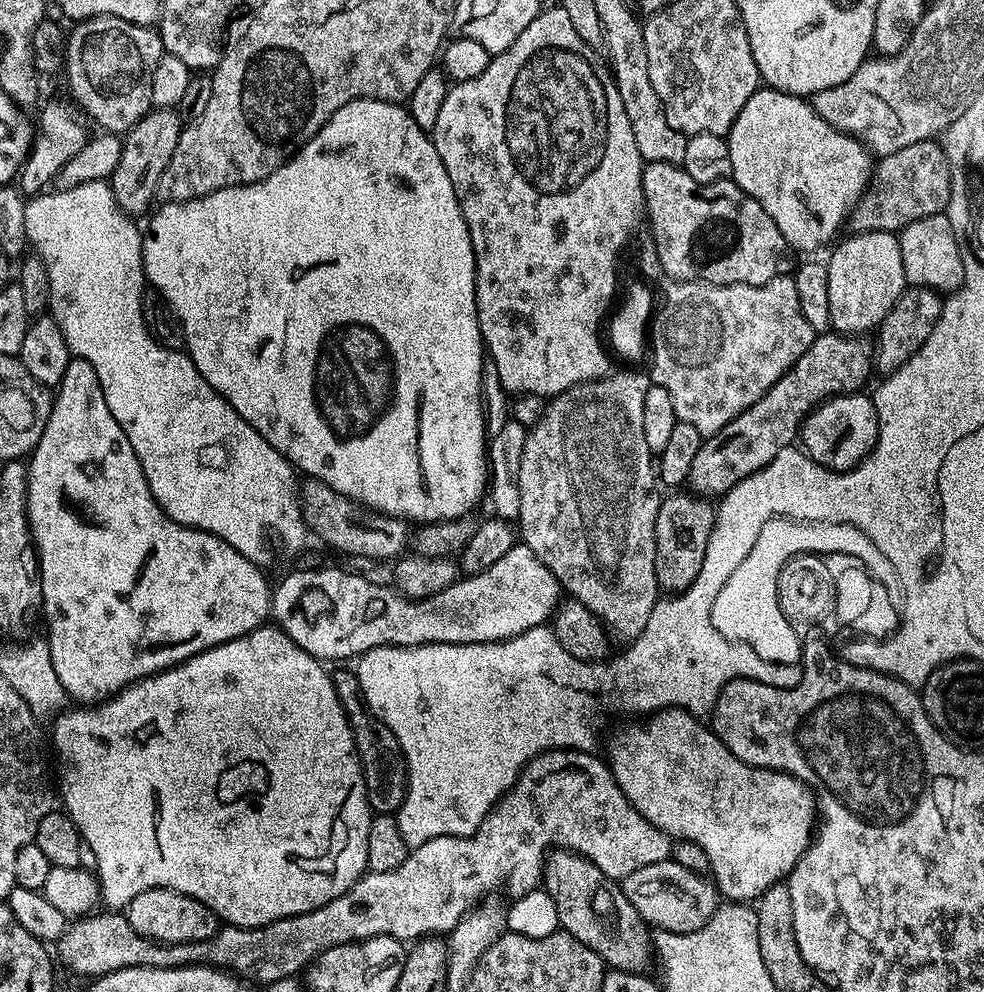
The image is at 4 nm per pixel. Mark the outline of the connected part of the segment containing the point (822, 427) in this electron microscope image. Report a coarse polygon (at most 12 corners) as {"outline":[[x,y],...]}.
{"outline":[[871,395],[831,396],[798,440],[814,462],[848,472],[879,433]]}

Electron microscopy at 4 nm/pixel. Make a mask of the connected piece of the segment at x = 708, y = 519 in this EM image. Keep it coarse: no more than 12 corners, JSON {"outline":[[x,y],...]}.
{"outline":[[684,490],[654,518],[654,574],[665,593],[702,570],[716,508]]}

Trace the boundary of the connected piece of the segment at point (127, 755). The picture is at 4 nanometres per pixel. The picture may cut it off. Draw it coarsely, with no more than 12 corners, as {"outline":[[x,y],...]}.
{"outline":[[258,627],[51,721],[105,909],[364,875],[329,669]]}

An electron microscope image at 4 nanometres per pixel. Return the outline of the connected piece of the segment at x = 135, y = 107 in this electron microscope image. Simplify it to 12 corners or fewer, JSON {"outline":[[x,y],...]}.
{"outline":[[117,16],[73,28],[71,99],[103,131],[153,109],[159,31]]}

